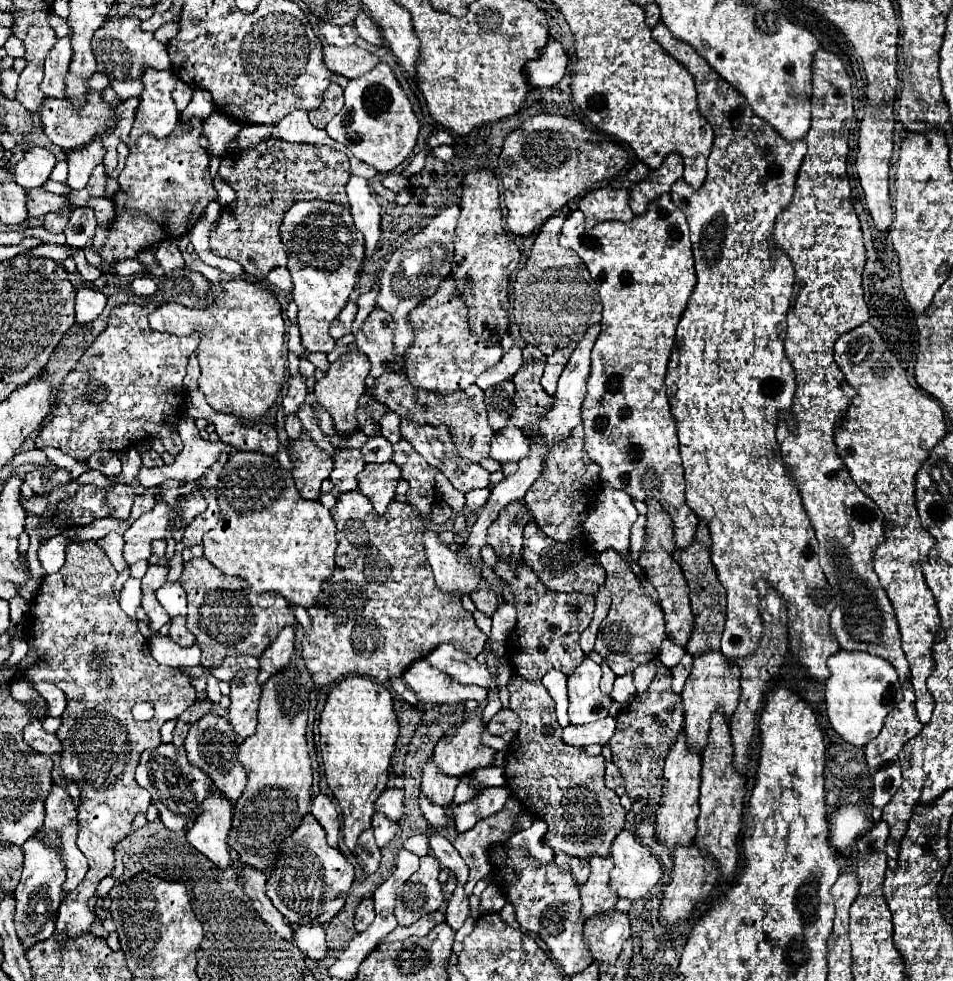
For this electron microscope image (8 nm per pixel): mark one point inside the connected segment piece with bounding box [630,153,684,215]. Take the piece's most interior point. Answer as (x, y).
(660, 181)

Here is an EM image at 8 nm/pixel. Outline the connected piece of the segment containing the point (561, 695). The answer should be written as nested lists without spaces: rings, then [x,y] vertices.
[[[548,671],[542,677],[542,683],[548,687],[552,699],[556,701],[556,715],[558,715],[558,723],[562,727],[566,727],[568,721],[568,691],[566,691],[566,679],[560,671]]]

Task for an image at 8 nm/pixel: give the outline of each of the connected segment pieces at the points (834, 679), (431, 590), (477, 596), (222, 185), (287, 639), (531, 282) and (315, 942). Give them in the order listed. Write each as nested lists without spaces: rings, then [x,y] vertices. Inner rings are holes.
[[[840,649],[838,653],[830,655],[828,669],[830,669],[830,677],[826,681],[828,719],[834,731],[844,741],[862,747],[880,733],[884,717],[902,701],[902,687],[898,681],[898,673],[882,657],[846,649]]]
[[[350,491],[338,497],[332,517],[338,525],[336,567],[332,577],[324,583],[318,605],[308,611],[312,629],[302,639],[302,659],[318,687],[332,685],[352,675],[390,681],[400,677],[410,663],[424,659],[440,643],[454,643],[468,655],[478,655],[482,651],[486,635],[476,625],[472,613],[462,607],[462,597],[438,591],[424,555],[422,533],[426,529],[422,517],[408,503],[392,501],[386,515],[378,515],[360,491]]]
[[[480,589],[480,591],[472,593],[470,597],[476,603],[476,609],[482,611],[486,617],[494,615],[494,611],[498,607],[498,599],[496,599],[496,593],[492,589]]]
[[[214,181],[213,186],[217,192],[217,199],[221,206],[229,205],[236,198],[235,191],[224,181]]]
[[[286,627],[280,631],[278,639],[268,647],[268,651],[260,659],[260,683],[282,671],[282,667],[288,667],[290,657],[294,653],[294,629]]]
[[[550,217],[528,255],[528,261],[518,269],[512,291],[512,317],[520,327],[520,335],[528,345],[538,347],[544,355],[566,347],[570,341],[580,341],[586,329],[594,323],[600,323],[602,303],[598,297],[596,283],[592,281],[582,259],[558,243],[566,217]]]
[[[290,925],[294,931],[294,947],[302,951],[304,957],[322,959],[326,955],[326,939],[324,939],[324,927],[322,925]]]

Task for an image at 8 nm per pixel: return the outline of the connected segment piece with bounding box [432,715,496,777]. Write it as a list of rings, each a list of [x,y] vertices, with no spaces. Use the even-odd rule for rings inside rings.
[[[472,715],[452,737],[442,737],[434,749],[434,763],[450,777],[462,777],[470,771],[494,765],[496,751],[480,745],[484,721]]]

